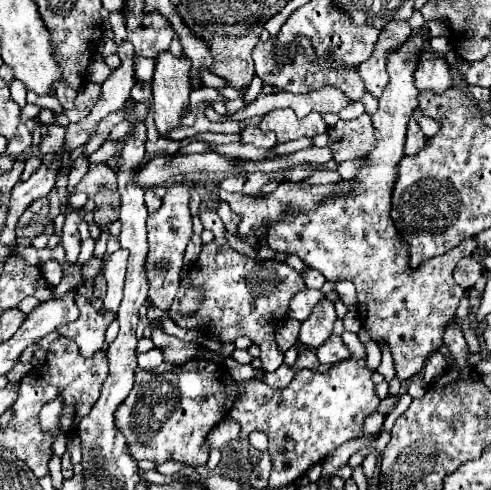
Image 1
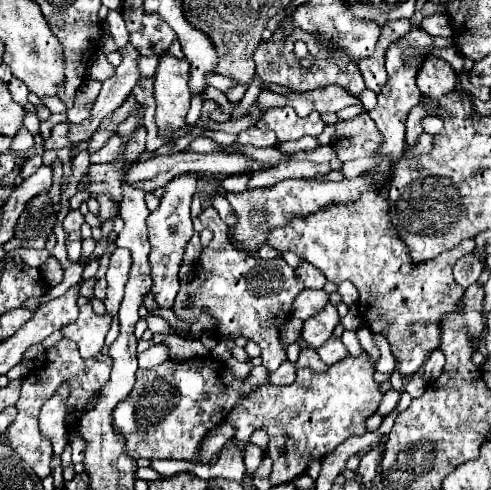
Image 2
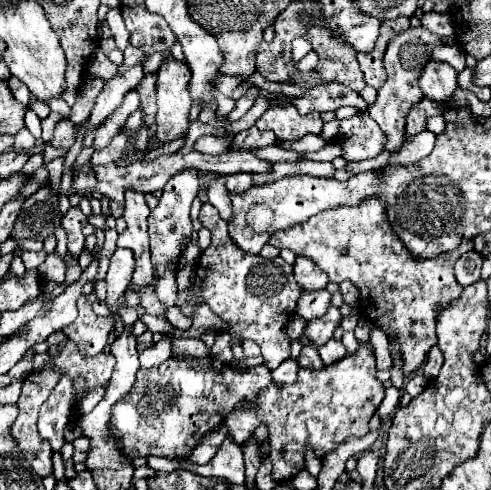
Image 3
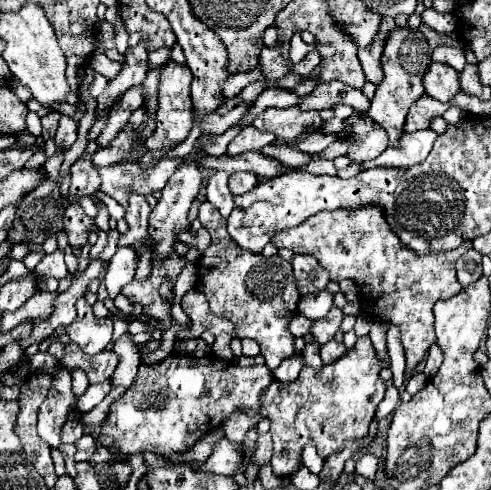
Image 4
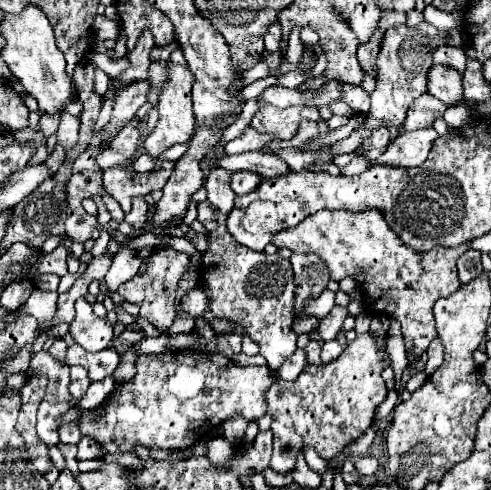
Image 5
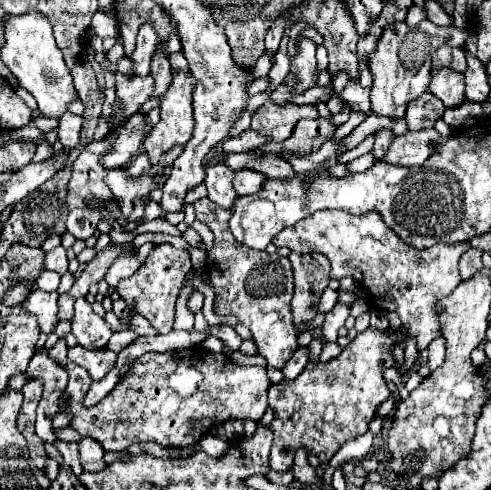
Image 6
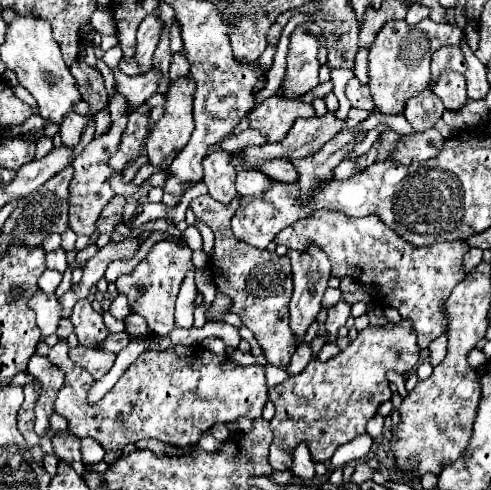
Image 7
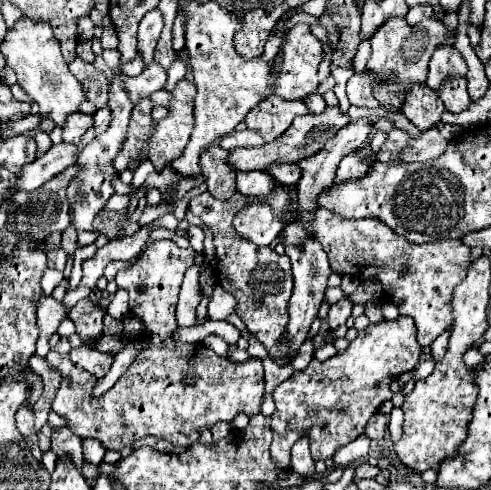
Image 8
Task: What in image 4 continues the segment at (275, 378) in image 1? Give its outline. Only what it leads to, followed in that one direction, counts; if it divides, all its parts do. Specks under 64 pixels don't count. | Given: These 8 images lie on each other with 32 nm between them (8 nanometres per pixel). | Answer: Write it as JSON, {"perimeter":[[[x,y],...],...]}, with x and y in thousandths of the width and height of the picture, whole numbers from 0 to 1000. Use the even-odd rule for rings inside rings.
{"perimeter":[[[603,718],[591,735],[578,735],[578,743],[570,743],[570,751],[562,751],[558,771],[570,776],[570,780],[595,780],[595,776],[607,771],[615,747],[619,747],[615,718]]]}

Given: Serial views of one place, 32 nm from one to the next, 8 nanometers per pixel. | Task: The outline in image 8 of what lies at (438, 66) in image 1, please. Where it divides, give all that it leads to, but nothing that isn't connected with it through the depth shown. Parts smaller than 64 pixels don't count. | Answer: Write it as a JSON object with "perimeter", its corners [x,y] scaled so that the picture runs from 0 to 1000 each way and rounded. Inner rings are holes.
{"perimeter":[[[925,155],[912,167],[904,167],[904,176],[900,176],[892,196],[900,200],[908,224],[921,229],[921,233],[937,233],[937,229],[945,229],[961,212],[961,204],[953,196],[949,163],[937,159],[937,155]]]}

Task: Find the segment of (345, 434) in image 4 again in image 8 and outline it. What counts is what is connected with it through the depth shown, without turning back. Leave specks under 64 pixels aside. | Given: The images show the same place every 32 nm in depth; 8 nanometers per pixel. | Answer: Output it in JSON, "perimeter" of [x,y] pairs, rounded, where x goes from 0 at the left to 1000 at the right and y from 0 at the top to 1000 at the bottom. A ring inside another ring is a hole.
{"perimeter":[[[811,645],[807,653],[778,653],[770,661],[754,661],[745,673],[729,678],[729,690],[713,698],[713,706],[701,718],[660,739],[648,739],[644,731],[635,731],[635,739],[619,755],[599,759],[582,780],[558,792],[562,841],[554,845],[554,882],[558,882],[554,935],[562,935],[562,947],[570,947],[570,955],[591,951],[591,914],[615,890],[615,882],[631,886],[631,918],[640,939],[664,939],[688,914],[713,906],[733,886],[741,886],[745,861],[770,841],[778,820],[798,812],[794,780],[815,759],[843,755],[855,735],[855,718],[859,718],[859,706],[847,694],[843,653],[835,645]]]}

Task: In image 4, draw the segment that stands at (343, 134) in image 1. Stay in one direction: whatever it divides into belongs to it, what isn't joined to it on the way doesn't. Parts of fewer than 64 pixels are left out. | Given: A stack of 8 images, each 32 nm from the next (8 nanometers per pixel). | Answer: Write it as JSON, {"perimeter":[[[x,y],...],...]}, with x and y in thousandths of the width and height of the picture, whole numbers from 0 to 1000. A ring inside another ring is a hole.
{"perimeter":[[[717,233],[701,257],[713,261],[713,253],[717,273],[729,278],[729,290],[709,310],[713,327],[758,327],[774,318],[782,302],[790,302],[790,269],[782,269],[774,257],[762,257],[749,237],[733,245],[733,233]]]}

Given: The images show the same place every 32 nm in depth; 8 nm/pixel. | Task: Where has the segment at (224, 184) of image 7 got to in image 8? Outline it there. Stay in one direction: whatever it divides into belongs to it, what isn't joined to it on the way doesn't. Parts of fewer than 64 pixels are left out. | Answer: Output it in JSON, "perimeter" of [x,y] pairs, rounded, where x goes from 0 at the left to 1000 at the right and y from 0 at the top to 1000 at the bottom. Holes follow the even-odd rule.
{"perimeter":[[[444,294],[415,302],[407,318],[407,343],[420,359],[424,392],[440,404],[464,404],[481,388],[481,351],[456,335],[456,318],[464,318],[464,310],[456,310]]]}

